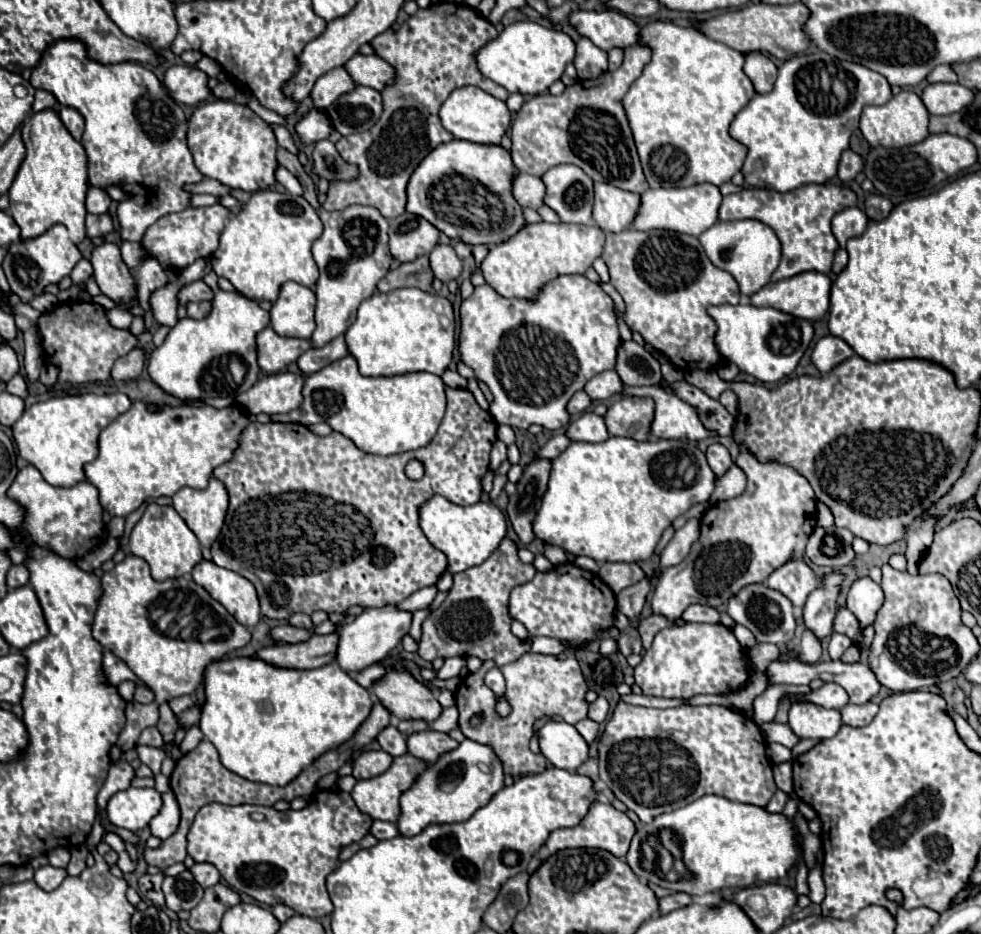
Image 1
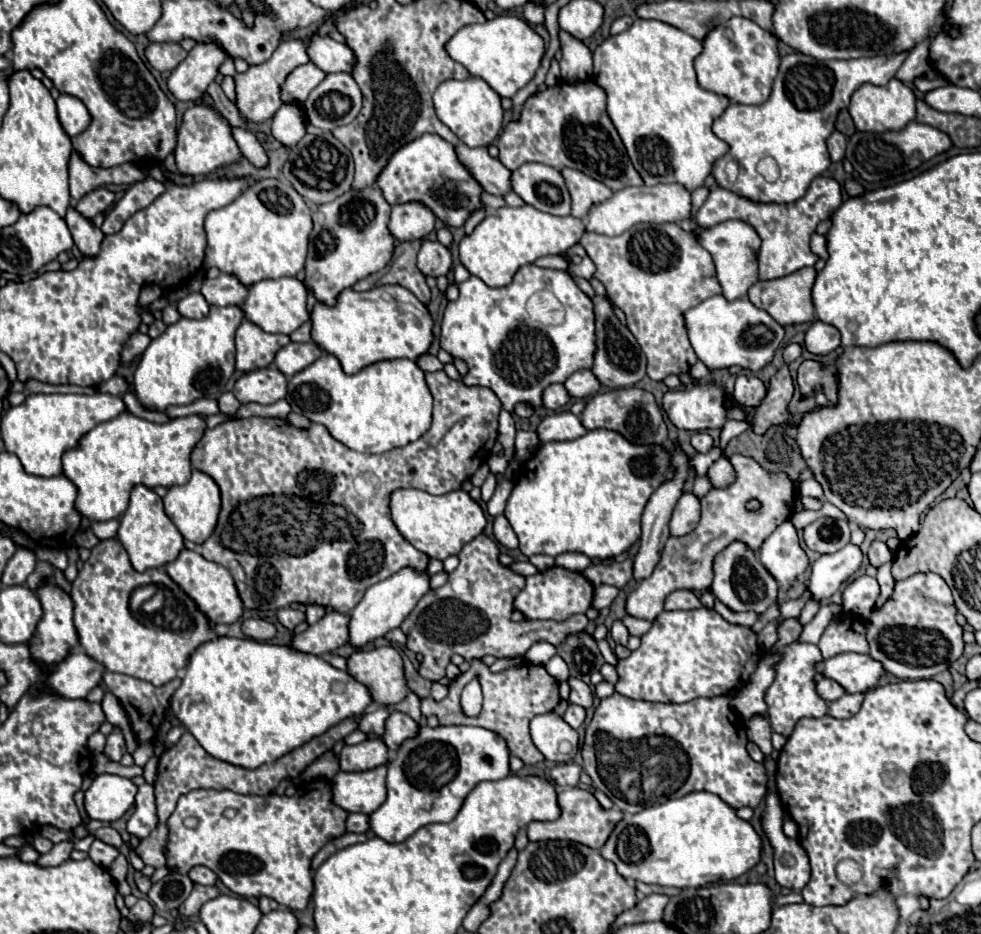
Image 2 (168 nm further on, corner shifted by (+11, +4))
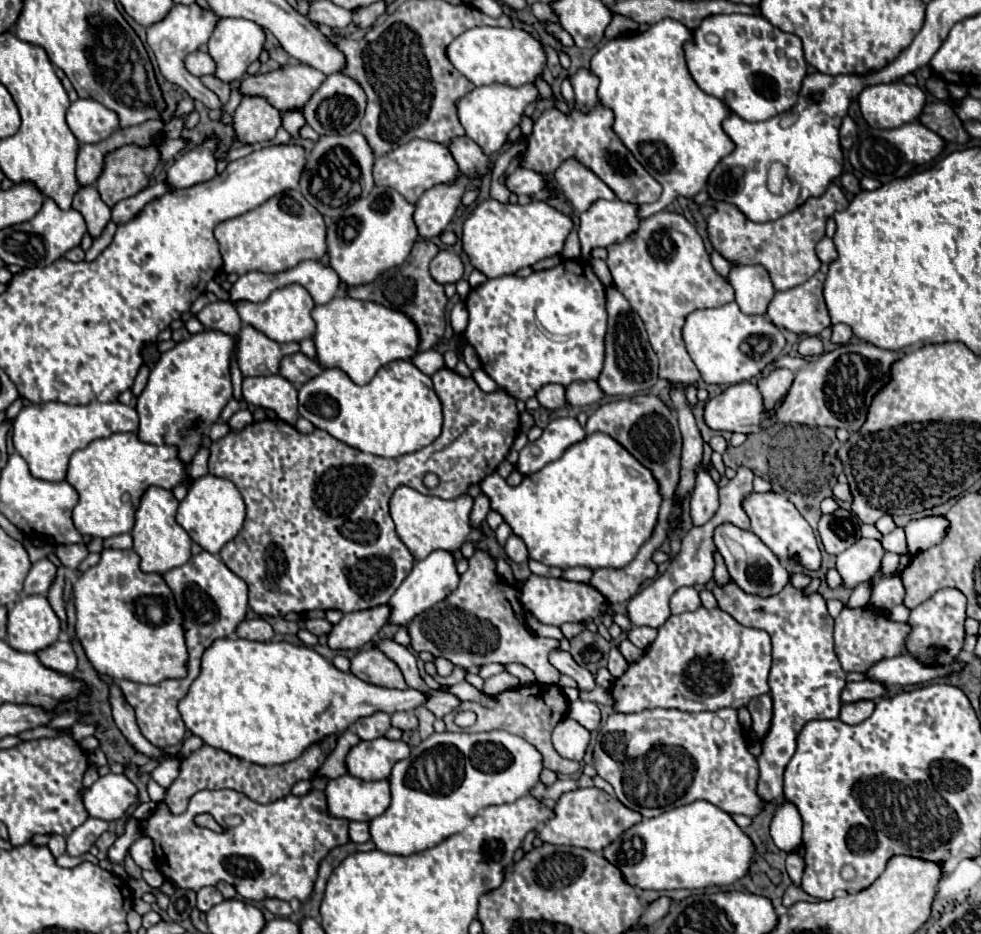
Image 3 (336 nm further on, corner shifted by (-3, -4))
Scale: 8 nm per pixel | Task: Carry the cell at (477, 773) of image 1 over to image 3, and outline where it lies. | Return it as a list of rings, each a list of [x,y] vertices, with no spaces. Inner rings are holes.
[[[502,730],[480,732],[480,734],[468,734],[468,732],[436,734],[434,732],[430,738],[422,740],[416,748],[412,748],[406,760],[400,760],[394,766],[390,774],[392,802],[390,802],[390,808],[382,816],[370,822],[372,842],[376,844],[378,850],[386,854],[402,854],[402,856],[432,848],[444,838],[462,832],[466,822],[474,818],[480,808],[490,806],[490,804],[514,802],[520,796],[528,794],[530,788],[538,782],[540,770],[542,770],[540,752],[532,744],[528,744],[524,738],[514,736],[510,732],[502,732]],[[428,766],[434,766],[436,774],[422,774],[422,768],[426,772]]]

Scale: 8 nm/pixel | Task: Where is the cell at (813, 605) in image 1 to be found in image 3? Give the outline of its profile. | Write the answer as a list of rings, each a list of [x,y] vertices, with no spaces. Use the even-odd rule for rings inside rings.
[[[860,538],[846,552],[838,554],[836,570],[846,588],[856,588],[858,584],[868,582],[880,568],[884,550],[878,540]]]

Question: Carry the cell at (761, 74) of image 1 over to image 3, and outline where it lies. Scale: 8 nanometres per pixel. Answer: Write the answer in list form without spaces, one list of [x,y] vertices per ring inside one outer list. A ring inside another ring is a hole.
[[[716,14],[706,18],[692,40],[686,42],[684,50],[688,70],[696,84],[750,122],[768,120],[790,110],[798,98],[802,78],[806,76],[800,40],[756,14]],[[708,34],[716,34],[718,44],[710,44],[706,40]]]

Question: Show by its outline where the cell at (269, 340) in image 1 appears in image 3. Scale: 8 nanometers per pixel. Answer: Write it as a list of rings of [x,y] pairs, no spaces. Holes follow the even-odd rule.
[[[242,326],[236,356],[244,376],[272,376],[280,372],[284,352],[280,342],[270,340],[252,326]]]

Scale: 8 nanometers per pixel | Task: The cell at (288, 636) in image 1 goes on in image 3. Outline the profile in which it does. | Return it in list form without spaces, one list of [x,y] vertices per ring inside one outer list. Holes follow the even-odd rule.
[[[258,618],[258,620],[244,620],[244,622],[238,626],[236,632],[238,632],[240,638],[260,640],[260,642],[268,642],[268,640],[272,640],[272,636],[274,636],[272,626],[270,626],[266,620],[262,620],[262,618]]]

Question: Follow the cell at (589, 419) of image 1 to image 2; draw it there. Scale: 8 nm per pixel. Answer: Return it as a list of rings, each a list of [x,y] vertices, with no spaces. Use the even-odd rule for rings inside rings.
[[[558,412],[552,416],[546,416],[538,424],[538,440],[540,444],[554,442],[554,440],[576,440],[586,434],[586,428],[580,424],[580,418],[572,412]]]

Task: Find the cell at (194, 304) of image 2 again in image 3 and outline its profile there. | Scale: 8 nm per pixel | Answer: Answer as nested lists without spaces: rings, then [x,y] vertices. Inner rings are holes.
[[[222,300],[206,304],[196,314],[196,318],[204,324],[204,328],[220,330],[220,332],[226,332],[226,334],[232,334],[232,336],[236,336],[242,328],[242,320],[240,320],[236,308],[230,302],[222,302]]]

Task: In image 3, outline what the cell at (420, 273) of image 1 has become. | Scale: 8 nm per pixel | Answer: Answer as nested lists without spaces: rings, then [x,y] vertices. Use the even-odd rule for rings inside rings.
[[[418,240],[412,248],[412,254],[408,256],[408,260],[398,266],[396,270],[388,270],[384,272],[380,278],[376,278],[370,284],[346,290],[346,294],[350,294],[352,298],[358,300],[372,300],[378,304],[384,304],[388,308],[396,308],[396,310],[404,310],[418,326],[420,332],[420,352],[430,350],[444,334],[446,328],[446,320],[444,320],[444,308],[446,308],[446,296],[444,296],[444,288],[434,282],[434,278],[428,272],[428,264],[430,260],[438,254],[438,246],[430,240]]]

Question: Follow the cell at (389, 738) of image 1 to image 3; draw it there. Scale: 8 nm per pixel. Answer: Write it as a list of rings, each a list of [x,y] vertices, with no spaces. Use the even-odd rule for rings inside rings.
[[[376,712],[374,716],[368,716],[368,718],[360,718],[354,728],[356,728],[356,734],[360,740],[376,740],[380,736],[384,736],[390,728],[390,714],[386,712]]]

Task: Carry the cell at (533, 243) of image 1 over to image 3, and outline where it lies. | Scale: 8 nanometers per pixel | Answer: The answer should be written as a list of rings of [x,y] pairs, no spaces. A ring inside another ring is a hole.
[[[486,200],[464,222],[462,246],[476,270],[488,278],[500,278],[516,274],[520,268],[534,266],[540,260],[560,254],[572,230],[572,220],[546,202],[534,200],[526,206],[520,206]]]

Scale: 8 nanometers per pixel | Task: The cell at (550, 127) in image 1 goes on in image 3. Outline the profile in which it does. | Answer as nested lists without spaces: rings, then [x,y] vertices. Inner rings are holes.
[[[600,102],[590,112],[580,112],[578,108],[570,108],[568,114],[560,112],[558,108],[544,110],[540,118],[534,122],[532,138],[528,142],[526,152],[520,158],[520,166],[554,178],[556,168],[564,160],[574,158],[582,166],[590,168],[604,184],[608,184],[618,196],[618,200],[632,204],[656,202],[662,194],[662,186],[632,156],[632,152],[612,130],[612,124],[614,124],[614,112],[602,106]]]

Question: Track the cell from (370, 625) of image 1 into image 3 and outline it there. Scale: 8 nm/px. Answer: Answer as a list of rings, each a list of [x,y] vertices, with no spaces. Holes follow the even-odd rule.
[[[436,550],[432,552],[428,558],[420,560],[414,564],[412,572],[406,576],[406,580],[400,584],[400,588],[394,592],[394,596],[390,598],[388,606],[390,606],[390,616],[388,616],[388,624],[394,626],[408,626],[418,614],[426,612],[428,608],[432,608],[434,604],[442,602],[456,586],[458,586],[458,572],[454,566],[454,558],[450,552],[444,550]]]

